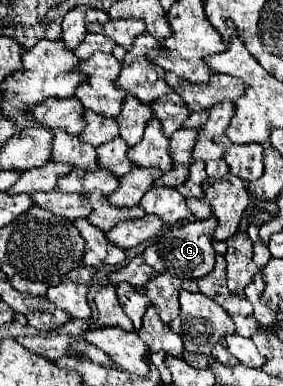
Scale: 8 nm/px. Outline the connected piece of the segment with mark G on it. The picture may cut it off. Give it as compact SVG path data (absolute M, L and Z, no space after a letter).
M214 217L204 219L204 221L190 221L190 223L174 225L166 229L162 237L142 253L142 257L150 267L154 267L156 273L170 273L178 279L200 279L208 275L216 263L216 251L210 239L214 227L216 227Z

